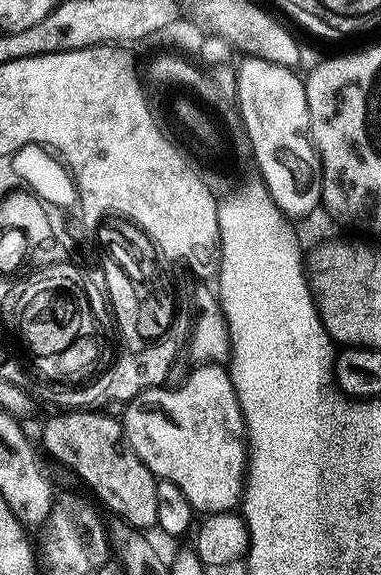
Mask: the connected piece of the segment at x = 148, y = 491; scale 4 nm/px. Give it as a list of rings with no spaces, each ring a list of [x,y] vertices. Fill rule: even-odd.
[[[63,411],[60,417],[48,416],[43,429],[43,445],[65,468],[72,469],[81,480],[87,481],[88,487],[95,492],[96,502],[99,500],[105,508],[124,517],[135,531],[150,530],[157,519],[157,478],[153,473],[150,477],[139,477],[139,473],[135,473],[135,469],[145,468],[145,463],[139,465],[142,459],[135,461],[136,454],[131,457],[133,450],[123,453],[123,449],[119,449],[123,427],[115,429],[116,418],[101,412]],[[123,493],[127,493],[127,501],[123,501]]]

